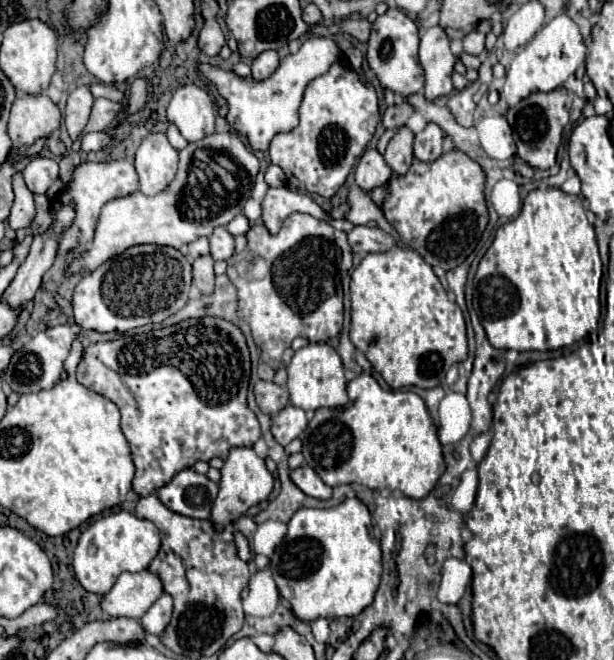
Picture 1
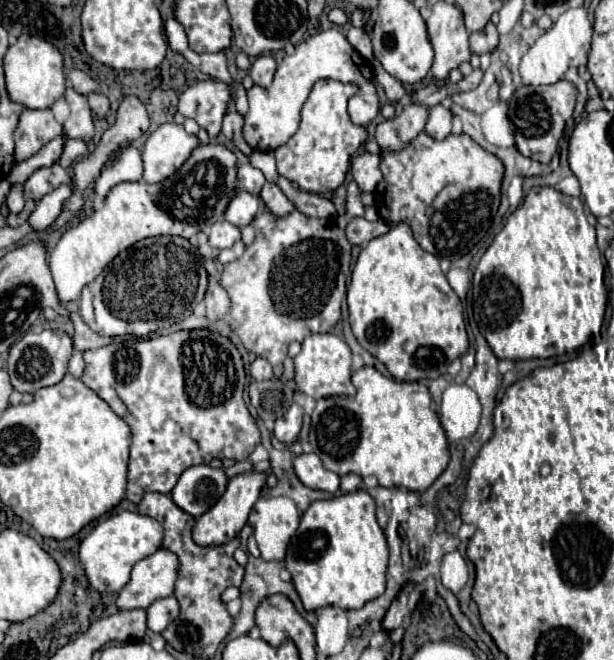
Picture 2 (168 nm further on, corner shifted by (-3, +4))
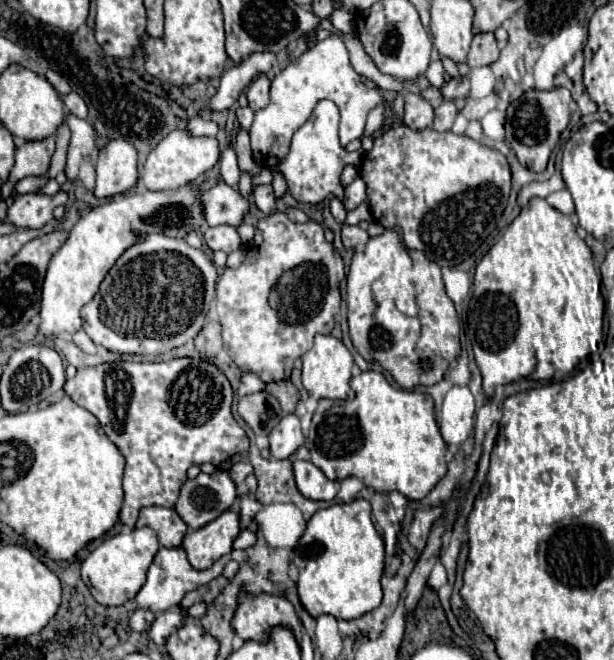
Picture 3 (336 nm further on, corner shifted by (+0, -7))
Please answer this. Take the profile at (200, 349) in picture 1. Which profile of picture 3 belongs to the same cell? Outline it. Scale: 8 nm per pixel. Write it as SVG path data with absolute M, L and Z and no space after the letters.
M176 358L170 362L114 362L78 368L76 376L66 380L64 392L98 418L104 434L126 460L120 522L130 528L134 528L140 508L172 508L176 504L180 486L186 482L186 470L192 464L210 462L216 468L230 470L234 462L246 458L248 438L232 416L230 382L206 360Z

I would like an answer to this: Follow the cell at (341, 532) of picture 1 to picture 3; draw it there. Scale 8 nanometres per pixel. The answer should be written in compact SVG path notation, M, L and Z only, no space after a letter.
M356 498L348 504L332 504L318 510L310 518L298 548L294 548L294 564L300 568L298 594L310 616L330 614L336 620L354 620L380 606L384 540L370 516L370 504Z

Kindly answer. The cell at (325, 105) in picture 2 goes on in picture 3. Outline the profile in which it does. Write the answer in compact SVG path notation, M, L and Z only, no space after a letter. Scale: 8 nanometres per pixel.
M322 100L314 108L310 120L294 134L290 152L288 156L280 162L278 170L284 174L288 182L288 192L298 200L298 202L308 202L308 204L318 204L326 196L342 196L342 184L340 184L340 172L346 164L360 164L362 160L362 150L356 152L346 152L340 142L338 142L338 120L340 112L334 102Z

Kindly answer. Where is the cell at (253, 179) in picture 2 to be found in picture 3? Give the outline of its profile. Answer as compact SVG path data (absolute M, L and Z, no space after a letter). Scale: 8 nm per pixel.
M228 146L222 156L220 156L220 174L224 178L226 184L230 186L236 186L238 180L240 180L240 170L238 170L238 164L236 164L236 154L232 150L232 146Z

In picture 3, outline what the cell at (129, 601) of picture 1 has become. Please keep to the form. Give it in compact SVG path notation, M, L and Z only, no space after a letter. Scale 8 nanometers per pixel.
M162 546L162 548L158 550L158 554L156 554L152 566L148 568L148 580L146 580L146 584L144 584L142 590L136 594L134 600L138 602L138 608L152 610L152 612L162 612L162 610L174 608L174 606L178 606L178 604L182 602L182 598L184 598L188 592L192 592L192 590L200 588L202 584L208 584L210 580L214 580L216 576L220 576L222 570L224 570L224 566L226 566L230 560L232 560L232 556L226 554L226 556L222 556L218 562L214 562L212 568L198 572L198 570L190 568L190 562L186 560L186 552L184 552L182 546L178 546L178 548L164 548L164 546Z

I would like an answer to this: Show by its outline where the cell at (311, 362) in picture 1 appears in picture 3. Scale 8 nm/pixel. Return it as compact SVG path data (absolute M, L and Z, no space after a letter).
M318 334L314 338L314 346L302 356L302 384L314 396L320 398L332 398L332 400L352 400L354 392L350 388L350 372L354 366L354 358L350 350L344 346L342 340L330 336L330 334Z

